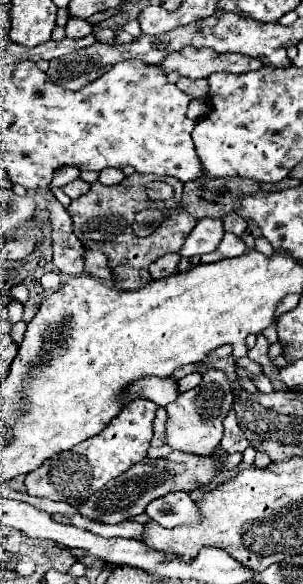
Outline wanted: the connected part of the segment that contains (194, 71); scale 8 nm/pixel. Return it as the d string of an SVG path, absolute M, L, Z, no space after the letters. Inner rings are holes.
M187 47L171 53L163 63L165 73L177 71L189 79L207 79L211 73L247 73L263 67L263 61L251 59L241 53L217 53L213 49L195 49Z

